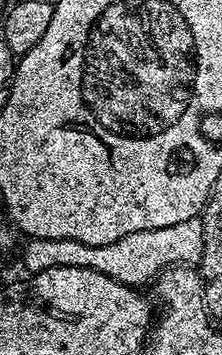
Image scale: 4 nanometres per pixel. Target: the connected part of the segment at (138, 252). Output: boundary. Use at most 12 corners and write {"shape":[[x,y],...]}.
{"shape":[[204,220],[142,229],[110,245],[33,238],[29,276],[85,267],[140,289],[199,264]]}

